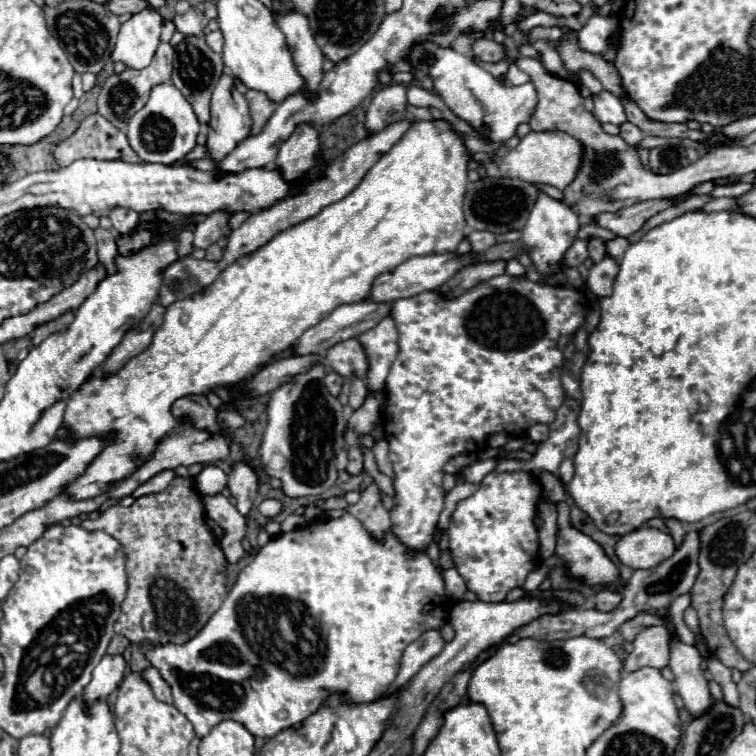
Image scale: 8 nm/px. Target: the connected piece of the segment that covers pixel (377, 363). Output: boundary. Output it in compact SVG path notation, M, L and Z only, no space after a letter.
M385 317L375 329L357 337L369 357L369 389L383 389L385 377L399 353L399 331L391 317Z

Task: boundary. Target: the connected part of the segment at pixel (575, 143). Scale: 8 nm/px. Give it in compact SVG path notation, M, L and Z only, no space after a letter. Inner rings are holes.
M531 131L527 133L521 143L511 149L501 161L499 161L499 171L503 177L515 177L527 183L537 183L537 185L553 185L557 189L565 189L579 171L581 159L583 159L583 143L569 133L563 131Z

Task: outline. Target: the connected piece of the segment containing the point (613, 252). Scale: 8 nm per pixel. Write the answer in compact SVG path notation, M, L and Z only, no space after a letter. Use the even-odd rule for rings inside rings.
M615 237L615 239L611 239L611 241L605 241L607 255L613 257L613 259L621 259L627 247L629 247L629 239L623 239L623 237Z

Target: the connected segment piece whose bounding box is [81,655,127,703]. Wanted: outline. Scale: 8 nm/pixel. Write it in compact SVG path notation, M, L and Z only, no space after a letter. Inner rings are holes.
M105 655L101 663L93 671L93 679L83 691L83 701L91 703L95 699L103 699L113 693L125 677L125 657L123 655Z

